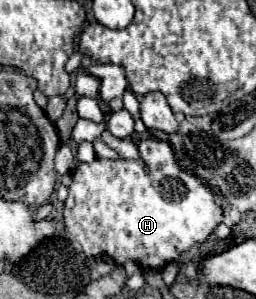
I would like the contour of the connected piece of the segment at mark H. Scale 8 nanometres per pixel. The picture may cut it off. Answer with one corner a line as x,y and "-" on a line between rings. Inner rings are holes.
142,139
140,143
138,143
138,153
140,153
140,159
94,159
94,163
78,163
76,165
76,169
74,169
74,173
72,173
72,183
70,183
70,187
68,187
68,191
70,191
70,195
68,195
68,199
64,201
64,227
66,227
66,231
68,231
68,239
72,241
72,243
76,243
82,251
84,251
84,255
86,257
112,257
118,265
122,265
122,263
126,263
126,261
136,261
140,267
144,267
144,269
162,269
162,265
166,265
166,263
170,263
170,261
176,261
182,253
186,253
192,245
196,245
196,243
204,243
208,237
210,237
210,233
222,223
222,207
216,203
216,195
214,195
214,191
208,187
208,185
204,185
202,183
202,179
200,177
196,177
196,175
192,175
192,173
188,173
188,171
184,171
180,165
178,165
178,161
176,161
176,157
174,157
174,151
172,151
172,147
170,147
170,143
166,143
166,141
158,141
158,139

